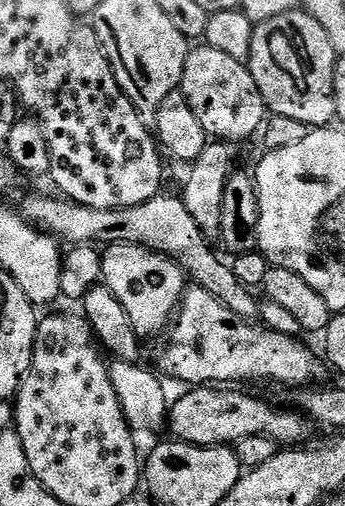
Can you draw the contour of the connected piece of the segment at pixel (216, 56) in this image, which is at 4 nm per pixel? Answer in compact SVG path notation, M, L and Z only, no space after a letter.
M200 46L200 48L192 47L188 51L181 91L185 94L189 106L193 106L193 114L197 114L201 126L205 126L207 135L211 138L218 138L228 142L247 140L255 131L256 135L264 127L269 116L267 104L257 90L257 82L253 82L251 77L250 67L237 58L229 58L229 54L221 54L221 50Z

